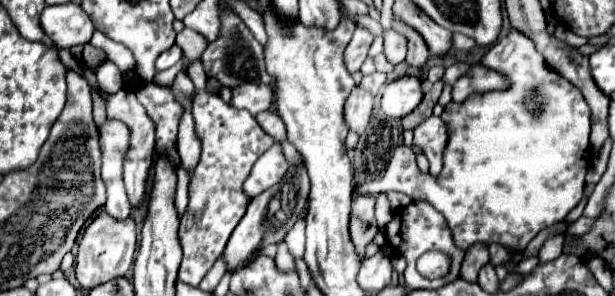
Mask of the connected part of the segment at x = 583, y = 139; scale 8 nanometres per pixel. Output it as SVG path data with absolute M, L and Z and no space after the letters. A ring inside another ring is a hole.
M511 28L505 38L495 42L489 52L481 58L481 64L511 78L511 88L491 94L473 94L463 104L449 102L441 114L449 128L449 144L443 156L443 170L439 176L423 174L417 168L416 155L411 147L400 145L395 148L393 158L387 164L387 172L381 178L383 192L397 190L411 198L429 202L437 212L441 212L453 232L455 244L467 250L475 242L503 244L513 250L525 250L525 246L551 224L561 222L571 208L575 208L583 196L585 174L589 166L589 106L583 94L565 78L549 72L545 58L535 50L535 44L523 32ZM527 102L537 104L537 108L527 108ZM547 122L563 122L559 128L545 128Z

